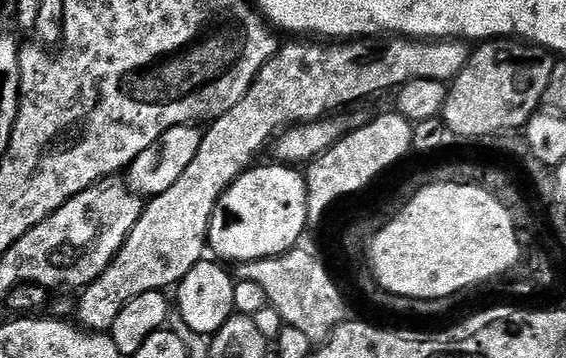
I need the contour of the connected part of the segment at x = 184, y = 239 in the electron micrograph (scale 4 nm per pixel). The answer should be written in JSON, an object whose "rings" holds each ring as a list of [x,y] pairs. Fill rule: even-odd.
{"rings":[[[404,36],[325,43],[297,38],[289,43],[293,44],[282,43],[274,56],[265,63],[263,70],[259,70],[247,94],[243,94],[243,98],[239,98],[239,102],[235,102],[235,106],[231,106],[227,114],[212,121],[204,129],[199,142],[199,154],[195,154],[191,166],[183,170],[179,182],[175,182],[171,190],[163,190],[163,194],[152,197],[142,207],[139,222],[135,222],[131,234],[127,234],[123,246],[117,251],[107,270],[103,270],[103,274],[99,274],[99,278],[95,278],[80,293],[81,301],[78,299],[75,304],[75,320],[80,327],[86,330],[112,329],[115,318],[119,318],[119,310],[123,310],[123,306],[127,306],[131,298],[139,298],[139,294],[148,292],[165,292],[187,278],[187,274],[191,274],[191,266],[206,259],[209,223],[219,198],[226,188],[230,188],[242,174],[254,167],[256,160],[253,159],[268,144],[270,147],[274,137],[285,129],[298,124],[310,124],[326,114],[336,113],[333,112],[336,108],[369,100],[380,92],[392,93],[412,80],[430,80],[448,85],[459,74],[459,70],[467,66],[471,51],[470,45],[464,40],[424,41],[410,40]]]}

